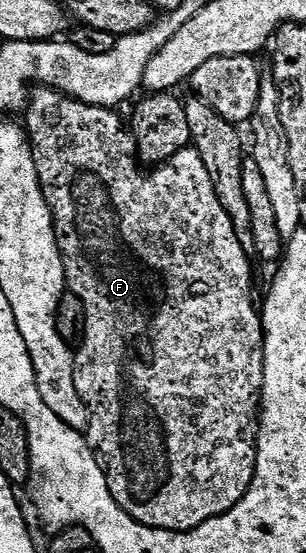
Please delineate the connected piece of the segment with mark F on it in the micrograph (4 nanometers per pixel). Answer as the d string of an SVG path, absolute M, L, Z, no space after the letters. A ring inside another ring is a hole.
M36 86L31 89L22 124L28 133L42 194L54 222L54 234L64 267L64 283L67 291L78 297L84 307L84 331L74 352L74 386L78 386L78 394L88 407L89 417L94 418L86 429L88 444L106 474L106 486L110 486L114 502L118 502L130 518L151 528L189 532L202 526L202 522L218 518L238 506L246 490L250 490L256 469L260 395L264 389L264 322L258 300L252 297L253 261L242 242L238 242L238 234L234 234L230 214L222 210L222 202L218 202L218 194L214 194L214 182L210 182L210 173L206 171L198 150L191 146L183 148L166 163L145 170L136 155L136 141L126 127L125 117L123 120L118 113L74 100L54 88Z

